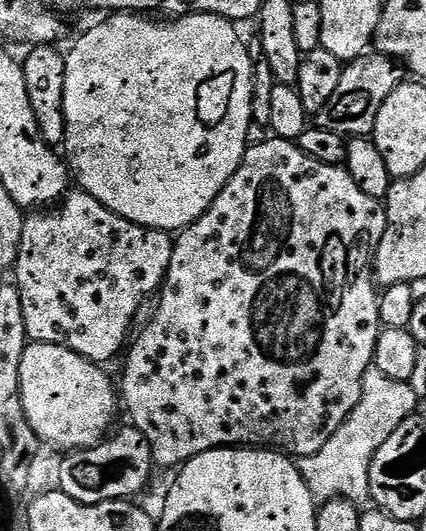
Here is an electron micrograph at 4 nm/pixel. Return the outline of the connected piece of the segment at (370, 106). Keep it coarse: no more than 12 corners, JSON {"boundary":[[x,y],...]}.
{"boundary":[[366,53],[346,66],[316,126],[372,136],[402,64]]}

